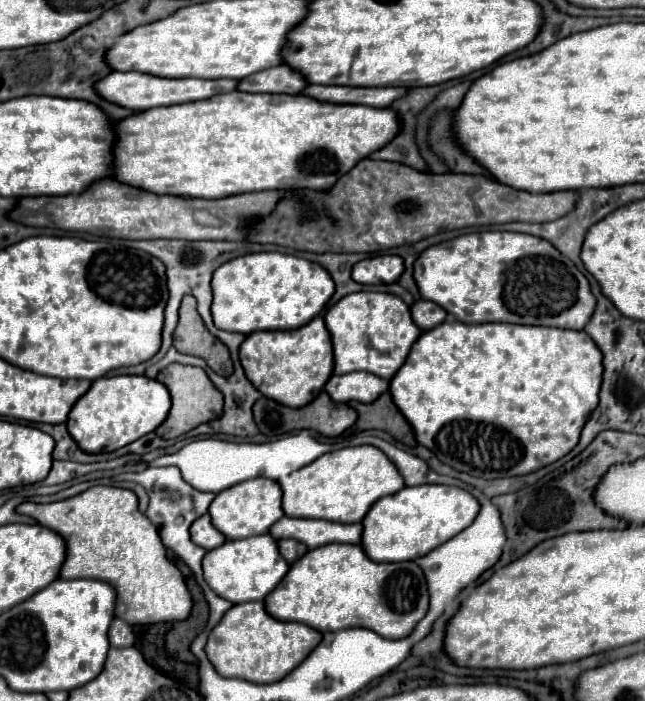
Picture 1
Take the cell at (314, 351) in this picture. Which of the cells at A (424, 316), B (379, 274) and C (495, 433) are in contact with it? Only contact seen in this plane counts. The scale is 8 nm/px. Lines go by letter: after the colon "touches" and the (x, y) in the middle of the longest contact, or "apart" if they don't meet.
A: apart
B: apart
C: apart

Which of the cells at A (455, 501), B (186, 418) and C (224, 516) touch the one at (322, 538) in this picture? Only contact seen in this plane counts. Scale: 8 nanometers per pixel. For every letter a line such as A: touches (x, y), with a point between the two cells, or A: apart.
A: touches (362, 532)
B: apart
C: touches (276, 521)

